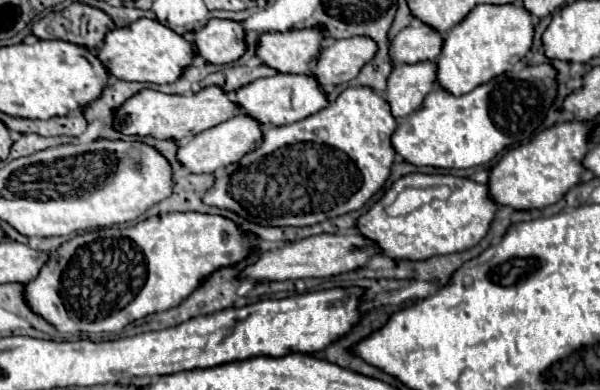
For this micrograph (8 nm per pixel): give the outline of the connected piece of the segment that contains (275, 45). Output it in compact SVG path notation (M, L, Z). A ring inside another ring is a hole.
M293 29L285 33L263 33L255 47L263 65L279 73L309 75L319 59L323 29Z

